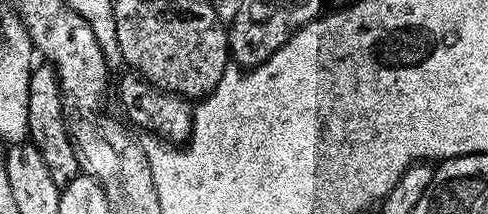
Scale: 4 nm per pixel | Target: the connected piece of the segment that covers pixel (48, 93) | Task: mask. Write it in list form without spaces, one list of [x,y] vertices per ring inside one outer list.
[[[46,62],[30,69],[25,81],[27,97],[29,98],[29,118],[27,119],[27,135],[29,143],[37,146],[41,154],[41,162],[45,162],[45,170],[49,170],[50,177],[62,190],[73,182],[73,178],[80,176],[79,159],[75,153],[75,141],[72,140],[67,129],[67,116],[63,113],[63,96],[61,86],[54,68]]]

